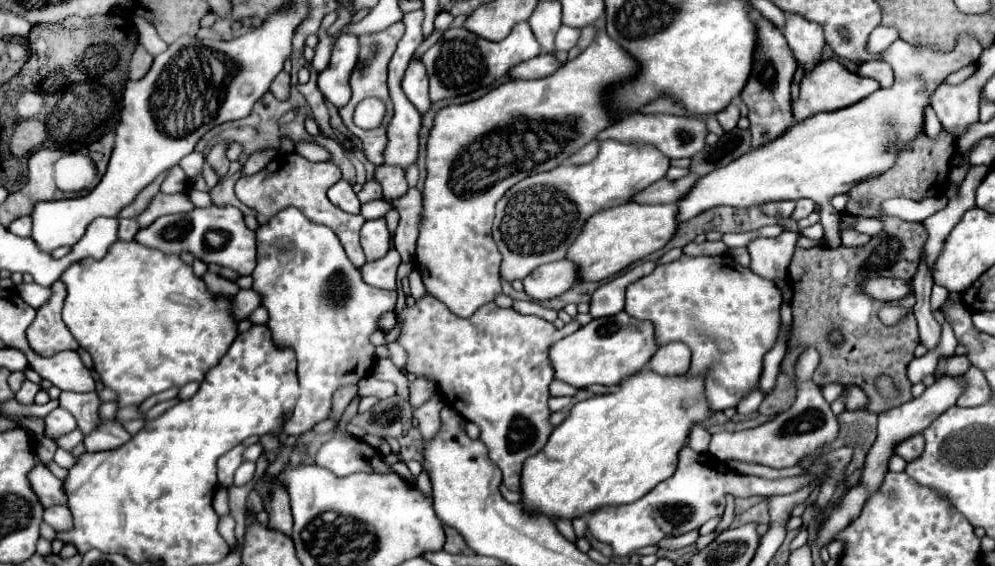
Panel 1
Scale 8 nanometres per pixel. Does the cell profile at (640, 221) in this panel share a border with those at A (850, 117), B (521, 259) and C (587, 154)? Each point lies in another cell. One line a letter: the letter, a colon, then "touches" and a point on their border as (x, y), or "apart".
A: touches (676, 212)
B: touches (587, 219)
C: apart

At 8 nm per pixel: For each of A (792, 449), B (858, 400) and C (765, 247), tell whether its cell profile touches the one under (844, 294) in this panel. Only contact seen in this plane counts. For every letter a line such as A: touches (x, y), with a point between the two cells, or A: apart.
A: touches (793, 377)
B: touches (863, 394)
C: touches (790, 261)

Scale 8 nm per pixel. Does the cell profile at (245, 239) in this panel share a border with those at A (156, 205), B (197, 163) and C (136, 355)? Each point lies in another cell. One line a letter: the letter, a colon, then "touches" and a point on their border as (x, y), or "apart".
A: touches (165, 215)
B: apart
C: touches (155, 247)

